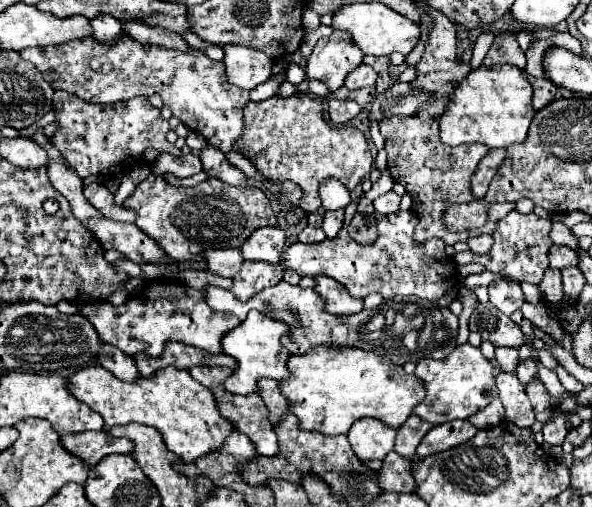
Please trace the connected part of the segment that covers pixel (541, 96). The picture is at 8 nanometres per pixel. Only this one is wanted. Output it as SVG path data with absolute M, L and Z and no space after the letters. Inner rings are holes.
M529 77L529 83L533 87L533 107L535 107L535 111L539 111L541 107L549 105L555 99L557 87L551 81L537 79L537 77Z

